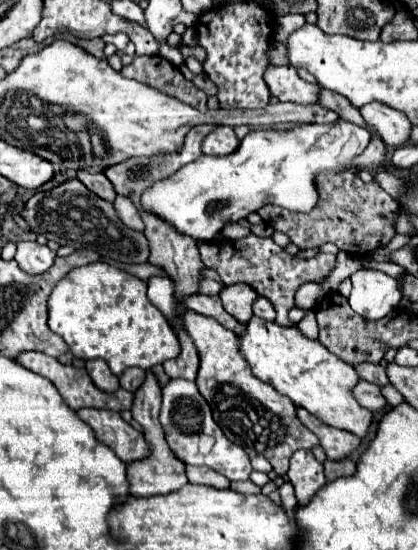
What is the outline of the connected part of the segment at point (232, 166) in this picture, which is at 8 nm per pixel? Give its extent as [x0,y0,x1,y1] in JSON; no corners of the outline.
[141,120,369,240]

